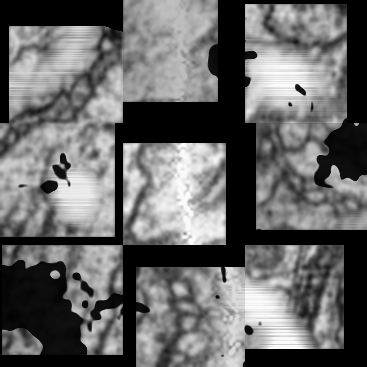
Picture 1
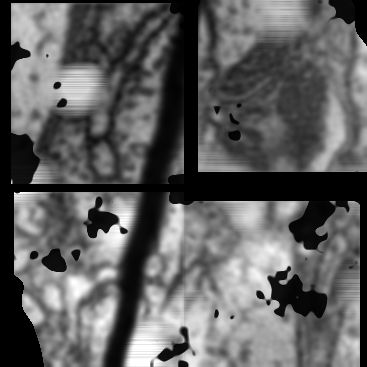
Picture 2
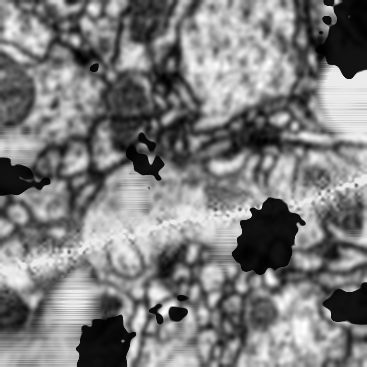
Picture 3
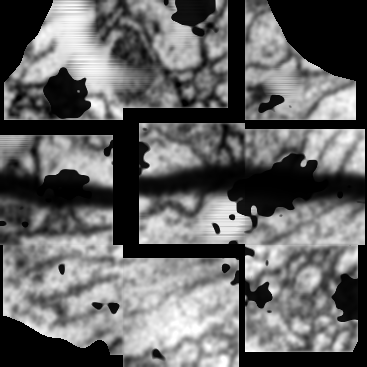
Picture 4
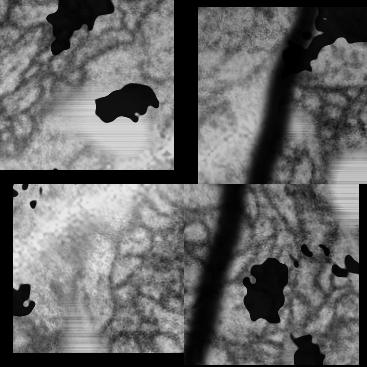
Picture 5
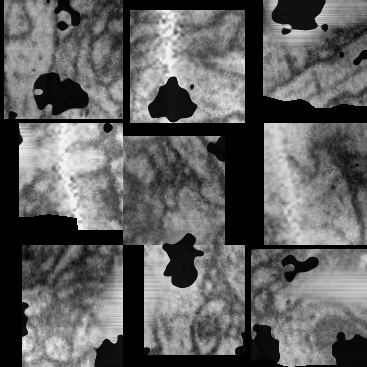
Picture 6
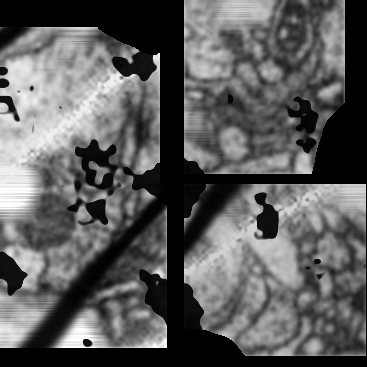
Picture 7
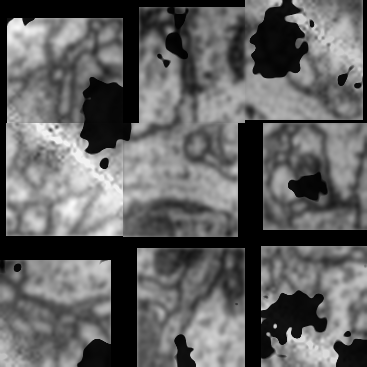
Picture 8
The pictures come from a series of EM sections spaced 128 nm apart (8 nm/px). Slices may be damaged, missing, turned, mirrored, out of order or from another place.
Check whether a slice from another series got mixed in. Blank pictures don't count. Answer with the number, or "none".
2

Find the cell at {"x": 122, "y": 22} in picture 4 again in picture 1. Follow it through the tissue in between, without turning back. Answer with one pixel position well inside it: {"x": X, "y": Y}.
{"x": 287, "y": 281}

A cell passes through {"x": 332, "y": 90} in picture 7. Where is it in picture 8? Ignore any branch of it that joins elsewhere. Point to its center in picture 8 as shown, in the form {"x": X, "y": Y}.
{"x": 342, "y": 283}

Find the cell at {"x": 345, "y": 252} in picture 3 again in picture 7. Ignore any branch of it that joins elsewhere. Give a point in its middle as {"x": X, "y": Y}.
{"x": 245, "y": 68}

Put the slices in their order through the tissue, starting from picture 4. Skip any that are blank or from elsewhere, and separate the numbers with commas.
4, 1, 5, 6, 8, 7, 3

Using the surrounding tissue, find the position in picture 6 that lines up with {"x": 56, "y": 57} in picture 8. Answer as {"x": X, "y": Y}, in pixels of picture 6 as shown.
{"x": 181, "y": 143}

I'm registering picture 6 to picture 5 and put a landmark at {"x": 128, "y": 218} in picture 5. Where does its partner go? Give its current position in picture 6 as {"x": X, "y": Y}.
{"x": 56, "y": 332}

